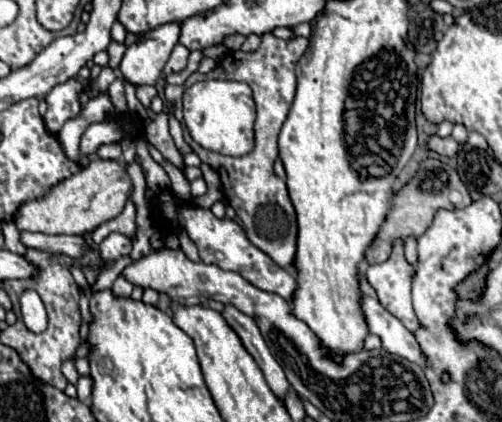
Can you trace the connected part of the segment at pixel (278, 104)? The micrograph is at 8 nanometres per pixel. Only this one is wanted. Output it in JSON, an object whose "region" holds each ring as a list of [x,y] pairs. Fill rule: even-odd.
{"region":[[[271,33],[261,37],[261,45],[253,53],[233,51],[229,53],[211,75],[193,73],[183,85],[167,85],[165,87],[165,101],[175,101],[175,117],[183,125],[183,109],[181,109],[181,97],[183,91],[193,85],[195,81],[201,81],[205,77],[211,79],[231,79],[231,81],[243,81],[249,87],[253,87],[253,99],[257,103],[257,121],[255,121],[255,149],[249,155],[243,157],[225,157],[221,153],[209,153],[207,149],[199,147],[191,135],[187,133],[183,125],[183,137],[187,145],[201,157],[203,163],[211,165],[223,183],[223,193],[229,199],[229,205],[237,211],[245,225],[245,233],[249,241],[265,251],[277,265],[289,269],[291,261],[295,257],[295,209],[291,205],[287,185],[283,179],[279,179],[273,173],[273,163],[277,159],[277,135],[281,131],[281,125],[289,113],[289,107],[295,97],[295,63],[305,53],[309,45],[309,39],[305,37],[293,37],[293,39],[279,39]]]}

